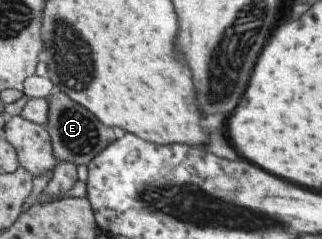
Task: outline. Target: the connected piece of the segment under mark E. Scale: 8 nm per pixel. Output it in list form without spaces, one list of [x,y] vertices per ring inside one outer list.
[[[60,91],[58,94],[50,95],[47,99],[50,103],[47,128],[52,137],[57,159],[88,166],[108,145],[118,139],[111,127],[105,125],[86,107],[71,99],[70,95]]]

